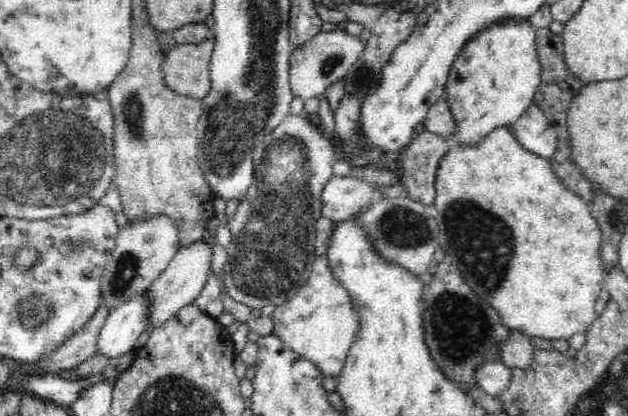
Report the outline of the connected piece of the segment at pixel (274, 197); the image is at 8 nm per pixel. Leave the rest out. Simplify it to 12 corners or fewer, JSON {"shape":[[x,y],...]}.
{"shape":[[291,114],[257,146],[222,273],[283,304],[317,258],[333,140]]}

